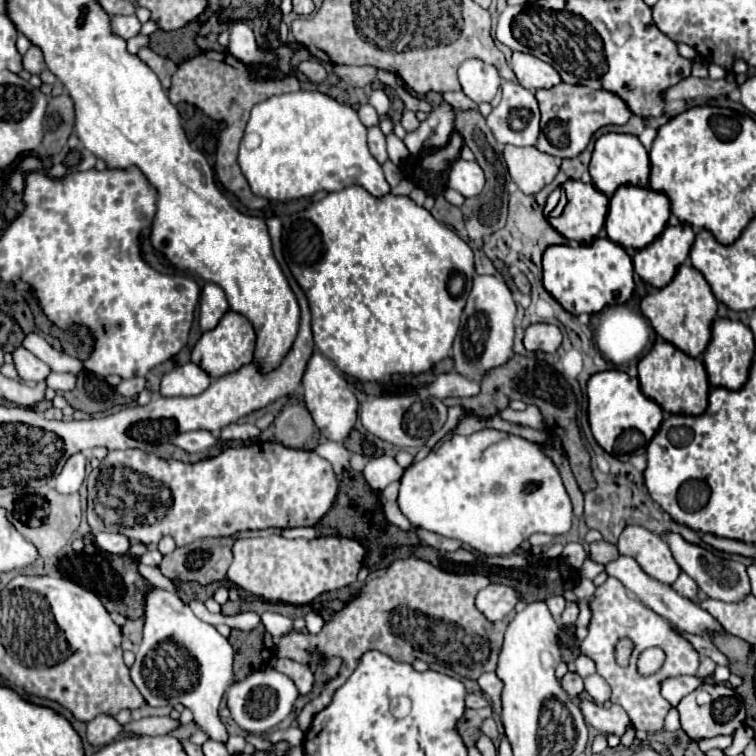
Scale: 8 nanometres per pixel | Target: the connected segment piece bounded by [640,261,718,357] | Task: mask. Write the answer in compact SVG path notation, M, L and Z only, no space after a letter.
M686 261L678 267L678 273L670 285L642 299L640 309L662 339L666 339L690 357L700 357L706 351L712 337L712 323L716 319L718 301L704 275Z

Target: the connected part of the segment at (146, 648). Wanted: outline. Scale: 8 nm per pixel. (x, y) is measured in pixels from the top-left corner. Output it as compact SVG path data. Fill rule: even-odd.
M150 587L144 605L144 639L138 645L136 661L130 669L132 681L148 705L160 707L182 703L194 711L194 721L210 739L224 743L228 733L218 717L218 707L232 683L232 645L212 625L200 621L178 593Z

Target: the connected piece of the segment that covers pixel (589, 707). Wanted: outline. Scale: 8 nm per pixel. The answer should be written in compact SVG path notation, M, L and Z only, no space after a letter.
M574 699L574 703L578 703L578 707L582 709L586 723L590 723L592 727L596 727L602 735L618 735L622 737L632 725L630 725L630 717L626 715L626 711L618 705L612 705L610 709L604 709L592 701L578 701Z

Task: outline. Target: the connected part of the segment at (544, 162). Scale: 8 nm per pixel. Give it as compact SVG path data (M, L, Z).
M504 147L504 159L510 177L526 195L538 195L558 175L558 163L552 155L536 147Z

